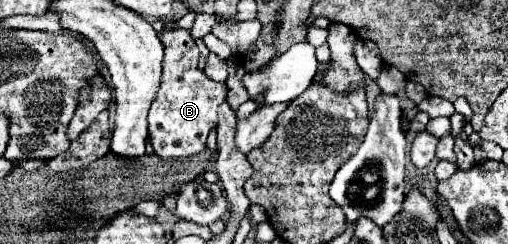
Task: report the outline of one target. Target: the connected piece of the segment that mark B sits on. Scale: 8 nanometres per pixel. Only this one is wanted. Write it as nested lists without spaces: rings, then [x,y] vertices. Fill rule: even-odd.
[[[189,30],[161,32],[164,46],[163,76],[155,102],[149,110],[149,140],[161,158],[185,158],[199,154],[205,148],[207,134],[217,126],[217,108],[227,96],[223,82],[213,82],[205,72],[197,70],[199,48]]]

